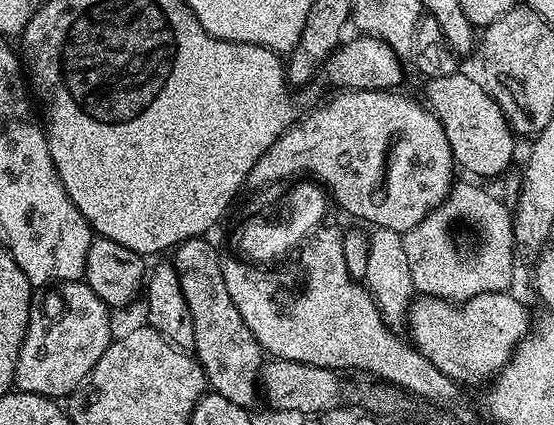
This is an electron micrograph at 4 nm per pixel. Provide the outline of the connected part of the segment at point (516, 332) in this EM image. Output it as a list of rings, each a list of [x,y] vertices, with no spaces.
[[[485,292],[460,303],[416,297],[407,311],[405,323],[406,329],[411,329],[410,341],[429,364],[441,368],[454,382],[464,387],[482,387],[499,373],[521,339],[529,333],[527,325],[531,318],[513,295],[511,292]]]

